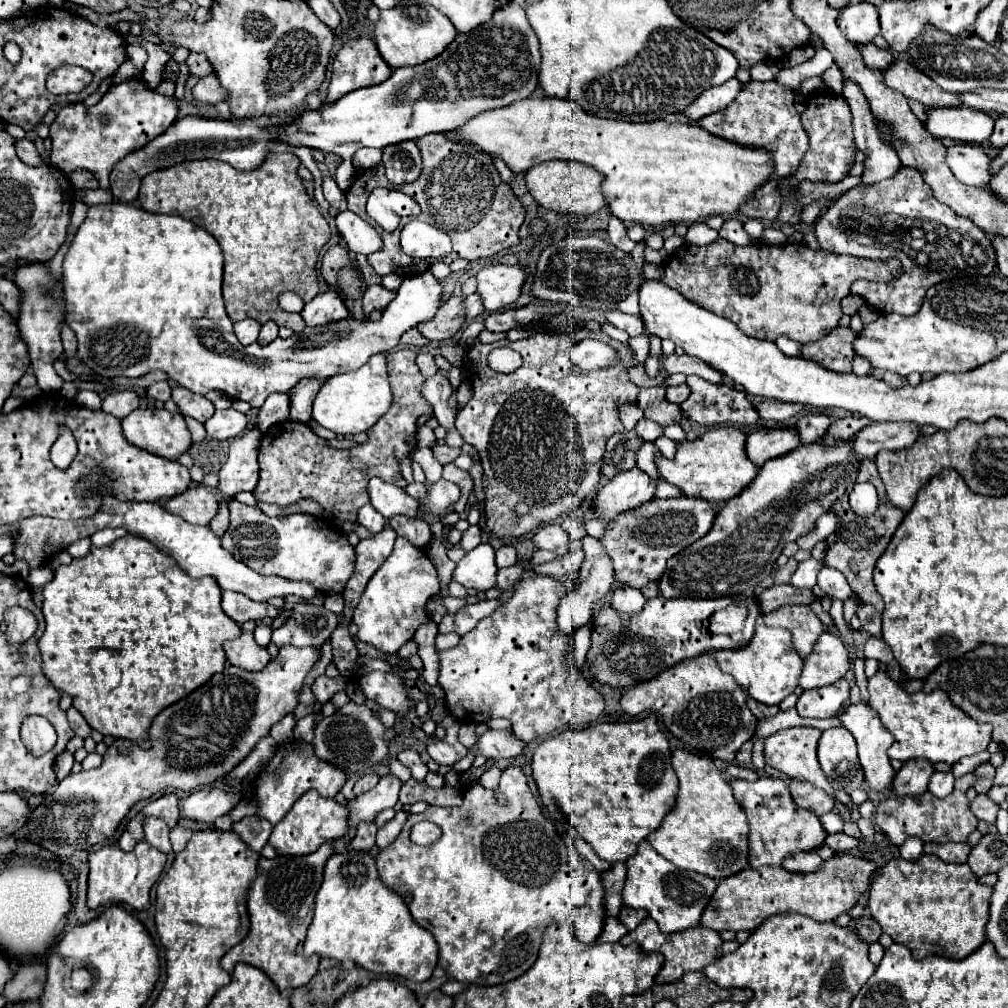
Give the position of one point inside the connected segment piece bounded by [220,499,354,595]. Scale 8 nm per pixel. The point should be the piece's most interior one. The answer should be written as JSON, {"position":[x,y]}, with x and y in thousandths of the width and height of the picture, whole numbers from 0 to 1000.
{"position":[298,542]}

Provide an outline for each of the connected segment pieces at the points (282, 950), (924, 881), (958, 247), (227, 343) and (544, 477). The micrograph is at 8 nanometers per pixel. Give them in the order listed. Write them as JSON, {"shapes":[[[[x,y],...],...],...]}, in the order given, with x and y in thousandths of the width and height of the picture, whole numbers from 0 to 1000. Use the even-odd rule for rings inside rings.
{"shapes":[[[[321,836],[312,846],[302,850],[258,850],[256,870],[248,878],[244,896],[248,908],[248,924],[220,949],[218,955],[226,965],[230,965],[232,957],[238,953],[252,957],[260,961],[276,977],[278,983],[300,979],[313,967],[315,953],[306,953],[300,949],[300,936],[312,906],[312,888],[315,886],[319,876],[321,856],[327,848],[329,836]]],[[[915,848],[911,854],[885,852],[873,860],[861,882],[861,902],[863,908],[881,926],[887,936],[895,936],[905,943],[907,951],[917,951],[919,947],[938,947],[946,951],[956,951],[966,945],[976,934],[976,920],[980,914],[980,894],[984,880],[972,878],[968,868],[964,868],[958,856],[937,856],[927,848]]],[[[895,166],[887,176],[865,186],[851,184],[837,191],[813,215],[808,231],[813,245],[825,251],[841,251],[865,259],[893,259],[895,267],[887,279],[845,281],[845,291],[875,311],[907,313],[925,283],[940,279],[940,275],[984,273],[988,267],[982,235],[964,219],[933,201],[917,182],[913,170],[905,166]]],[[[127,201],[91,203],[62,261],[63,314],[75,330],[77,354],[101,374],[135,376],[159,366],[190,390],[204,392],[214,386],[230,396],[240,396],[250,404],[258,404],[268,390],[286,390],[302,374],[325,376],[359,364],[373,350],[391,346],[401,328],[431,314],[438,297],[437,279],[433,279],[427,269],[421,269],[399,279],[393,295],[379,309],[377,318],[351,318],[345,314],[325,320],[323,334],[321,324],[304,324],[286,336],[274,334],[266,342],[254,338],[242,344],[234,336],[230,318],[222,307],[220,261],[222,255],[216,239],[190,219],[175,213],[147,211]]],[[[530,330],[522,336],[516,336],[516,338],[510,338],[510,340],[504,340],[504,344],[512,346],[516,352],[518,352],[518,364],[508,368],[508,370],[494,370],[490,366],[486,366],[484,362],[484,350],[488,348],[488,344],[496,344],[496,338],[492,340],[486,340],[486,342],[480,342],[476,338],[470,340],[470,344],[464,348],[464,360],[462,360],[462,374],[468,382],[468,396],[454,408],[452,412],[452,424],[456,428],[456,432],[460,434],[462,439],[470,441],[472,447],[476,449],[476,459],[478,459],[478,465],[480,465],[480,473],[478,473],[478,481],[480,481],[480,489],[482,489],[482,503],[480,503],[480,509],[482,509],[482,519],[486,523],[486,527],[496,533],[496,535],[506,535],[506,533],[516,533],[516,531],[522,531],[530,525],[534,525],[536,521],[540,519],[546,519],[546,517],[552,517],[554,513],[558,513],[560,509],[567,509],[571,507],[577,497],[593,483],[595,479],[595,455],[599,451],[599,441],[601,438],[613,430],[613,428],[619,428],[619,422],[615,420],[613,416],[613,400],[621,400],[621,398],[629,398],[631,396],[631,390],[633,390],[633,384],[621,374],[621,366],[629,362],[629,354],[625,352],[625,344],[621,340],[615,340],[615,338],[609,338],[609,344],[611,344],[611,350],[615,352],[615,360],[611,360],[611,364],[603,364],[599,368],[575,368],[575,364],[567,364],[565,356],[563,356],[563,350],[565,346],[569,344],[569,336],[571,332],[560,332],[560,334],[552,334],[552,332],[542,332],[542,330]],[[514,497],[524,497],[526,501],[526,509],[520,511],[520,513],[514,513],[510,509],[510,501]]]]}

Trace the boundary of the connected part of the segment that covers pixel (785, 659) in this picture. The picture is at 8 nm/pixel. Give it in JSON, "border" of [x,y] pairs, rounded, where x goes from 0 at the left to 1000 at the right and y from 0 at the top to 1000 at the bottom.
{"border":[[[756,618],[750,622],[748,632],[740,642],[710,646],[708,654],[714,660],[714,664],[726,670],[746,693],[758,699],[772,699],[778,691],[788,688],[796,666],[796,658],[798,658],[786,642],[784,626],[778,626],[774,622],[762,622]]]}

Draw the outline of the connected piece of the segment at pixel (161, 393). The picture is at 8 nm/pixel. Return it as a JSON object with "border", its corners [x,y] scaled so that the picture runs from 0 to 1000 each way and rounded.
{"border":[[[159,378],[159,380],[153,380],[145,386],[145,392],[153,398],[167,398],[169,396],[169,382],[165,378]]]}

